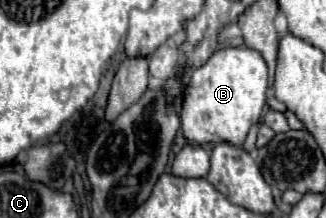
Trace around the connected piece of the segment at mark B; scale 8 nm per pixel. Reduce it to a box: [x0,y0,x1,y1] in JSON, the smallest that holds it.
[181,46,267,146]

